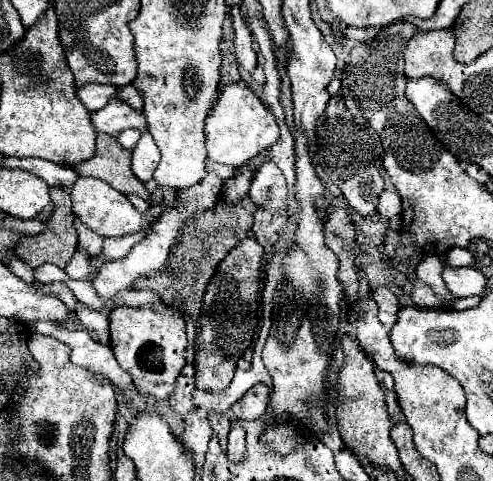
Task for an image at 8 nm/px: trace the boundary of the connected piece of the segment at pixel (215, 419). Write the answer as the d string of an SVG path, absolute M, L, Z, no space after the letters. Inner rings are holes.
M209 412L209 424L213 432L219 436L219 444L225 450L227 448L227 434L229 434L229 416L225 412Z

